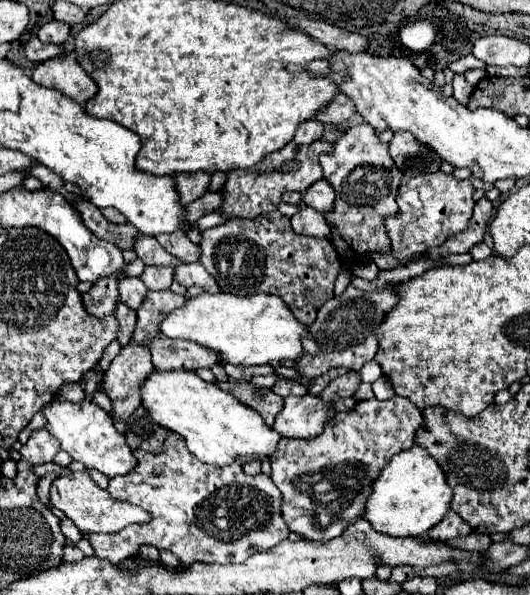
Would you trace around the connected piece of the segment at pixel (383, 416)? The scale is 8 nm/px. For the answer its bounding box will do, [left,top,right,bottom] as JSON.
[272,397,424,541]

